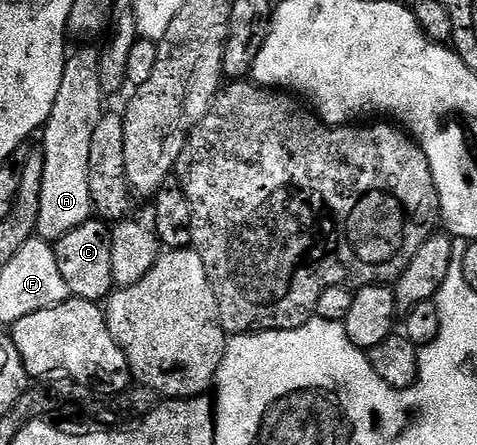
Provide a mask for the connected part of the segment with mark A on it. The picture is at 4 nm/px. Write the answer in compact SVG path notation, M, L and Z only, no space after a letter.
M93 45L76 49L79 50L66 58L59 94L41 131L44 178L36 234L50 243L55 243L93 215L89 179L91 140L105 113L105 96L99 78L100 50Z

